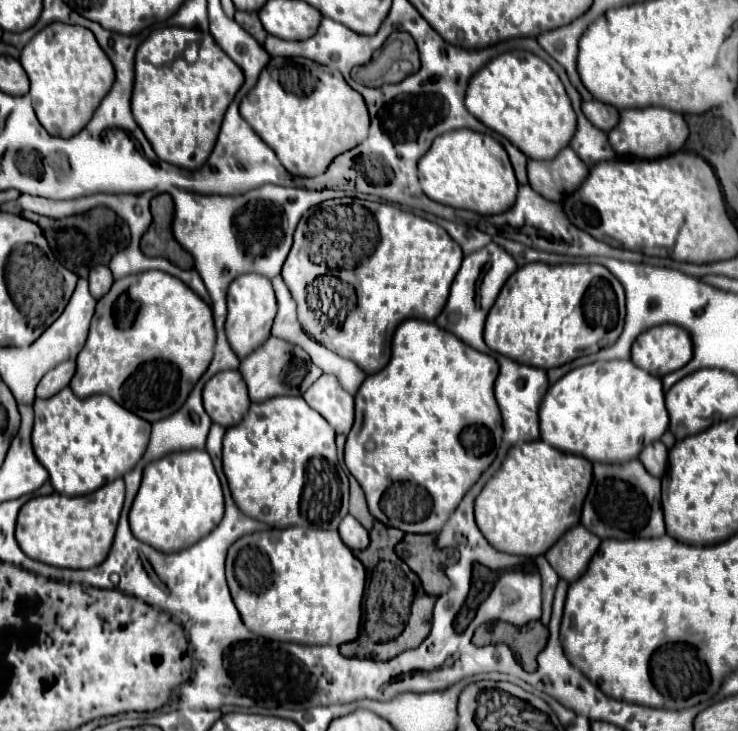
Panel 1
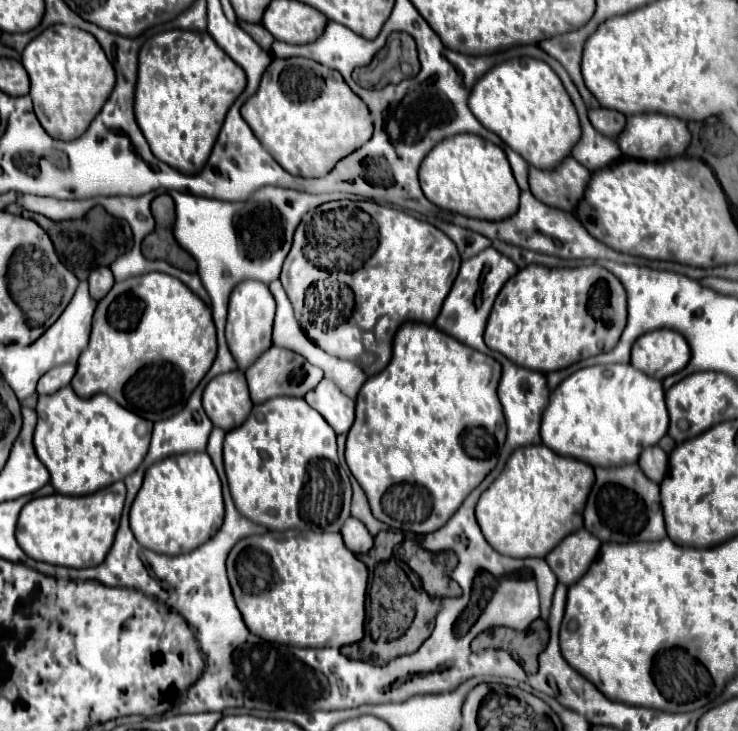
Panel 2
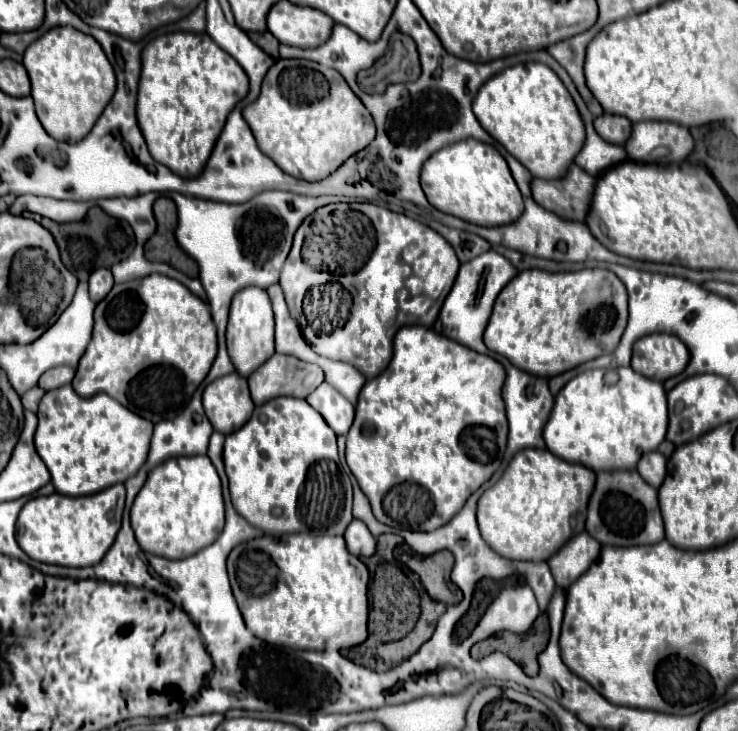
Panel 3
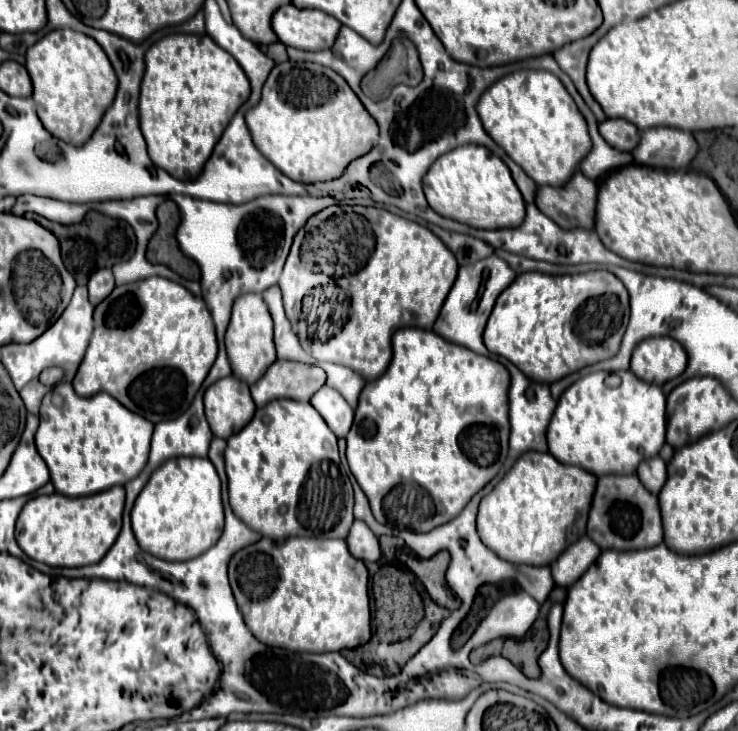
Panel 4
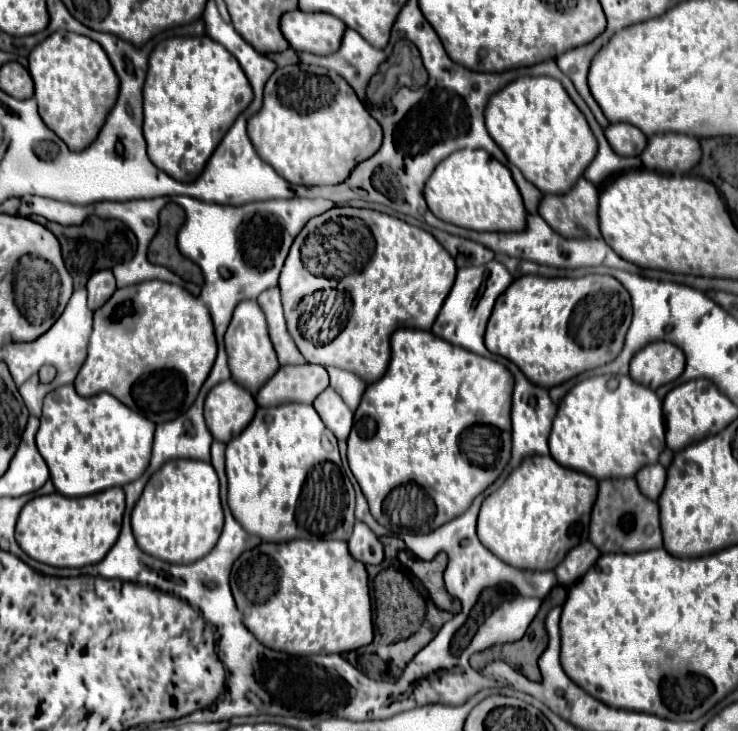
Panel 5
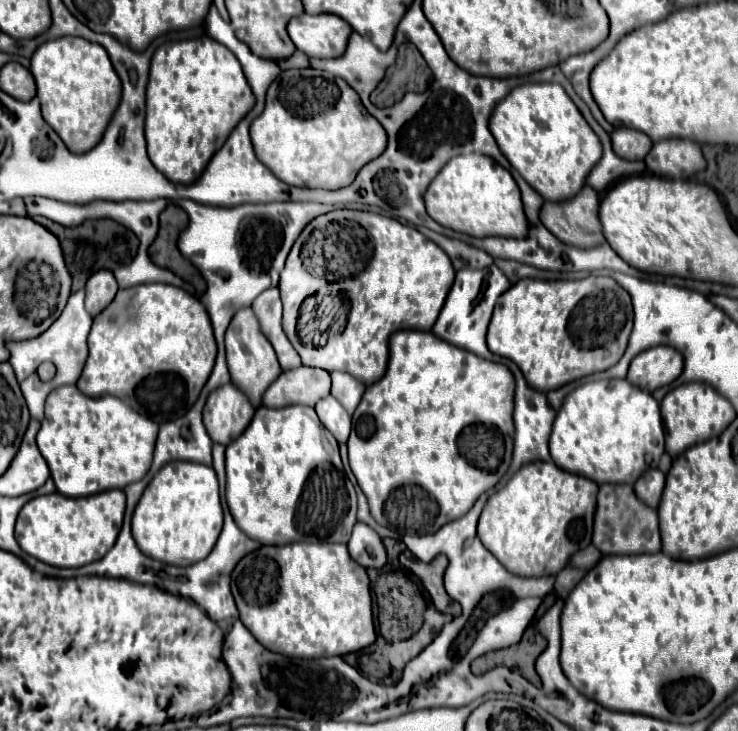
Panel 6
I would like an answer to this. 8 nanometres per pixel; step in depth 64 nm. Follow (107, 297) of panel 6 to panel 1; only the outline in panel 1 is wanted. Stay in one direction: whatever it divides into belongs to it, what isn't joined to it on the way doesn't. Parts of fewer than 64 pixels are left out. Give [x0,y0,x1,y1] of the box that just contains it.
[90,264,114,300]

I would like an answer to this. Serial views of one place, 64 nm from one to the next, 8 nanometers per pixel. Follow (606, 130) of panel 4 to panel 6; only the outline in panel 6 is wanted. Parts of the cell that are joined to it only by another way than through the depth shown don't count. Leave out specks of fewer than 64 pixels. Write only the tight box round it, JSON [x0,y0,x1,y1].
[612,128,652,160]

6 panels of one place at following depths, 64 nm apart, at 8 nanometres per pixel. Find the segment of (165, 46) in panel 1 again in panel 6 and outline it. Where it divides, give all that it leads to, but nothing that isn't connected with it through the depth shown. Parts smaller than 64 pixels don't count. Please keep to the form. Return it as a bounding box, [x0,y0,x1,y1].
[146,36,254,182]

